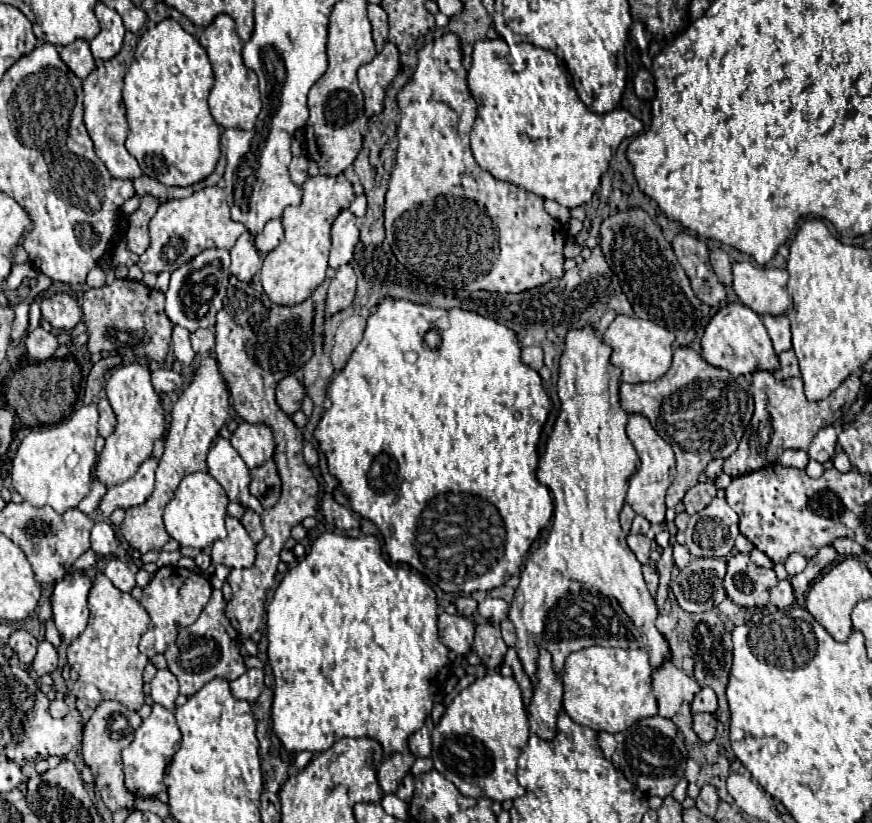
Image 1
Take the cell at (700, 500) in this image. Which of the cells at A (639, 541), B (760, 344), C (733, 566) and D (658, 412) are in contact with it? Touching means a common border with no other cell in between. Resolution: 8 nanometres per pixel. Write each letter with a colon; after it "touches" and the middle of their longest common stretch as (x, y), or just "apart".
A: apart
B: apart
C: apart
D: touches (688, 491)

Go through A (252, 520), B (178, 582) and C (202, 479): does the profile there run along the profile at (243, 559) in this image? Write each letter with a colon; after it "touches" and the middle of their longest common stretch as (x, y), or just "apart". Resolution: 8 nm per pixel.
A: touches (247, 532)
B: apart
C: touches (226, 532)

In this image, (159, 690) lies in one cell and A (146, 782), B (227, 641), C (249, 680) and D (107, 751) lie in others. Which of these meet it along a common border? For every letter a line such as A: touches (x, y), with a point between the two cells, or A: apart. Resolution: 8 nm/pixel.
A: touches (164, 706)
B: touches (176, 678)
C: apart
D: apart

